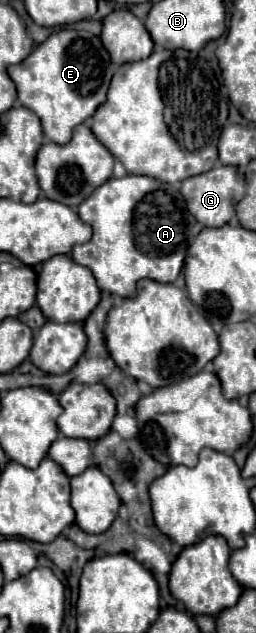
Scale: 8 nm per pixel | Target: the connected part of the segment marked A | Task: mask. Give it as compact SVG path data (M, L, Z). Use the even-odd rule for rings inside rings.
M127 175L123 179L111 177L107 183L97 187L97 191L93 191L93 195L85 199L85 203L79 205L79 217L93 227L93 237L89 243L73 247L73 261L93 271L99 289L105 289L119 297L133 297L135 283L139 279L173 283L183 267L189 245L189 227L193 221L185 207L185 201L177 193L179 191L175 191L171 185L145 175Z

